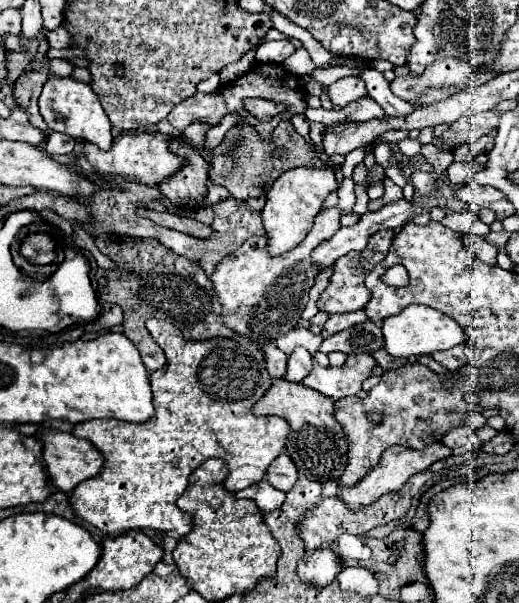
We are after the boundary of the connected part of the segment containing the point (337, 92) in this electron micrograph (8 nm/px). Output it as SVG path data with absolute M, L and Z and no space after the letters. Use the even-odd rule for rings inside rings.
M344 77L336 83L332 83L328 87L328 93L330 93L330 99L334 105L346 107L348 103L362 99L366 95L366 85L360 77Z

